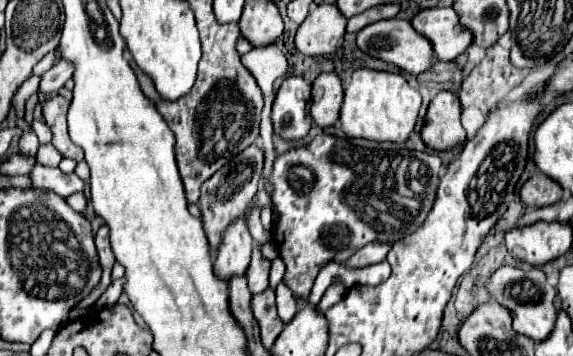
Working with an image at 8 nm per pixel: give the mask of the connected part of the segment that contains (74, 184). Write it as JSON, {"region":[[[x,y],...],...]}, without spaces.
{"region":[[[39,163],[31,171],[31,181],[33,181],[33,187],[59,193],[61,197],[69,197],[69,195],[81,193],[85,189],[85,183],[75,173],[67,175],[57,167],[43,167]]]}

